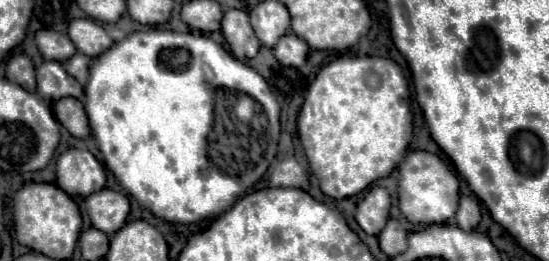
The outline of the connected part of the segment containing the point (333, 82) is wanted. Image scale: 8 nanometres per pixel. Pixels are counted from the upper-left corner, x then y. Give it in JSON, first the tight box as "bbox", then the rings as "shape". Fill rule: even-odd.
{"bbox":[297,56,409,200],"shape":[[[345,56],[329,62],[305,92],[297,132],[323,194],[341,200],[363,192],[379,178],[387,178],[409,146],[409,86],[403,70],[393,60],[379,56]]]}

